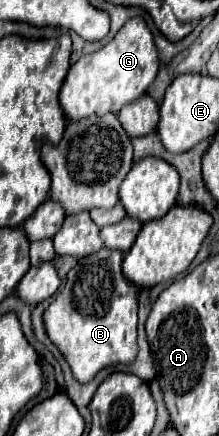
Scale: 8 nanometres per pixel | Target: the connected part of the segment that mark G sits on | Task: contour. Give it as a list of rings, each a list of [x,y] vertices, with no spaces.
[[[135,16],[107,42],[99,52],[79,58],[67,72],[59,92],[59,104],[69,120],[81,120],[87,116],[103,116],[107,112],[117,114],[125,104],[137,100],[147,92],[159,70],[159,56],[145,20]]]

